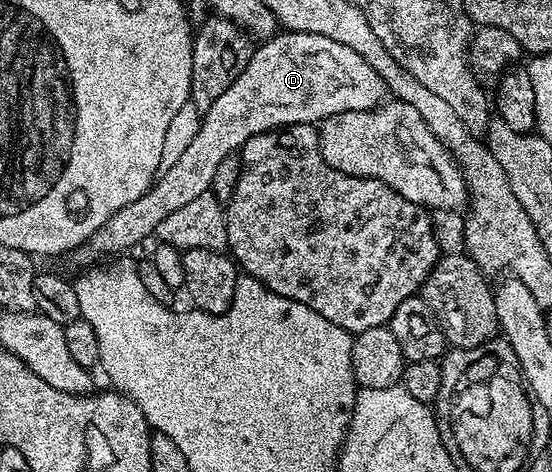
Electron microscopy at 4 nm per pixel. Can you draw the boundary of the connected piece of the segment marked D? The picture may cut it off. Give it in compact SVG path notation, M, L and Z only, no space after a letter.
M279 31L255 47L252 58L248 66L244 66L240 78L236 78L236 82L232 82L232 86L228 86L228 90L224 90L224 94L220 94L220 98L216 98L216 102L212 102L212 106L208 106L208 110L202 113L200 130L196 130L196 138L192 138L184 154L180 154L180 158L176 158L172 166L162 168L150 189L140 198L136 198L136 202L116 210L116 214L112 214L104 222L104 226L100 226L100 230L96 230L92 238L82 245L81 255L84 254L88 259L94 260L90 262L98 262L115 254L129 253L126 252L129 248L136 247L141 240L146 240L149 236L153 237L160 222L164 222L168 214L200 198L200 194L211 191L210 184L216 166L224 158L237 153L242 145L247 144L252 138L265 132L289 128L292 124L317 125L336 114L370 112L383 103L387 96L388 89L380 74L376 74L376 70L368 66L368 62L364 62L364 58L360 58L356 50L343 46L340 42L332 42L332 38L324 38L324 34Z

